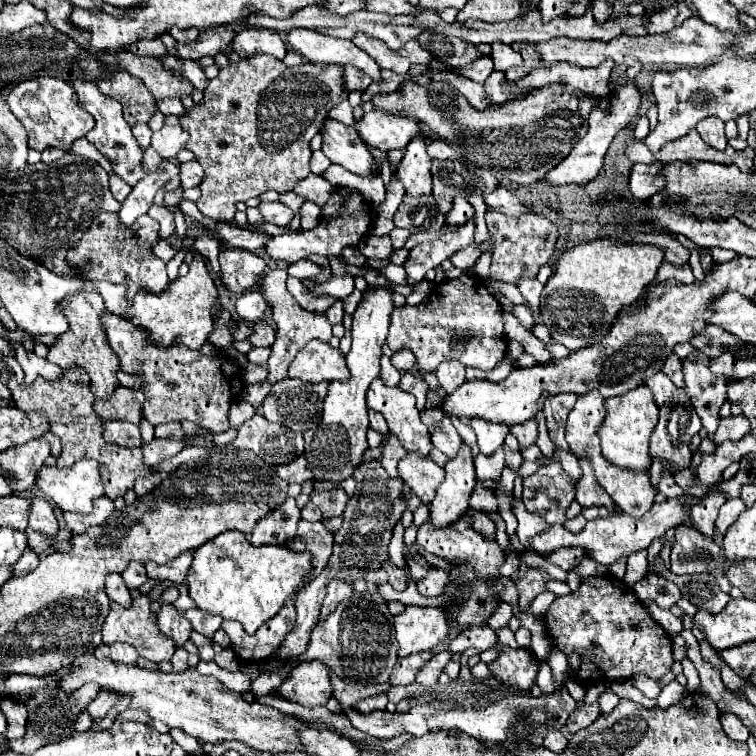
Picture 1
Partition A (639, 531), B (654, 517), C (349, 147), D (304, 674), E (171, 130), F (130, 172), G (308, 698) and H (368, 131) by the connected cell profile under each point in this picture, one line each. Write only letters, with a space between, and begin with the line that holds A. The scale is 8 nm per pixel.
A B
C
D G
E
F
H

